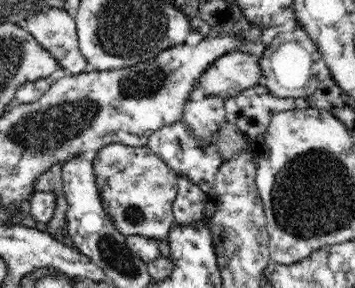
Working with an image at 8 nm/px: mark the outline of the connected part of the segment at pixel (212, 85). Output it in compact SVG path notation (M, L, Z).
M273 38L261 42L259 54L244 53L239 50L221 56L201 74L197 87L202 87L205 95L226 99L259 85L263 78L259 60L263 56L262 50L269 46L271 40Z

